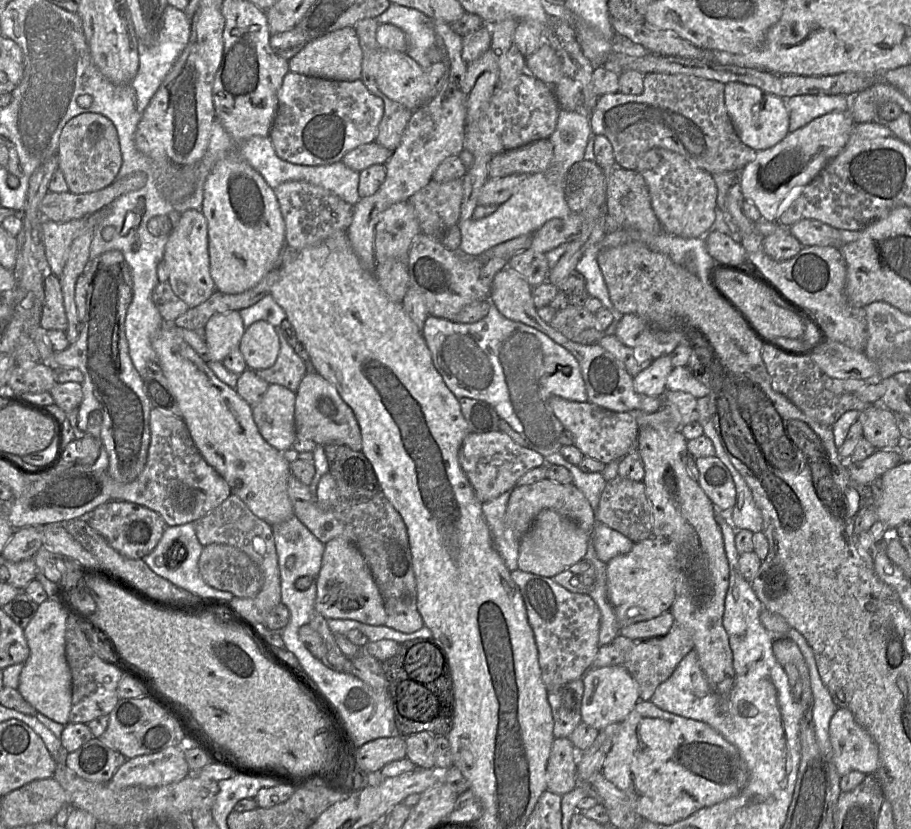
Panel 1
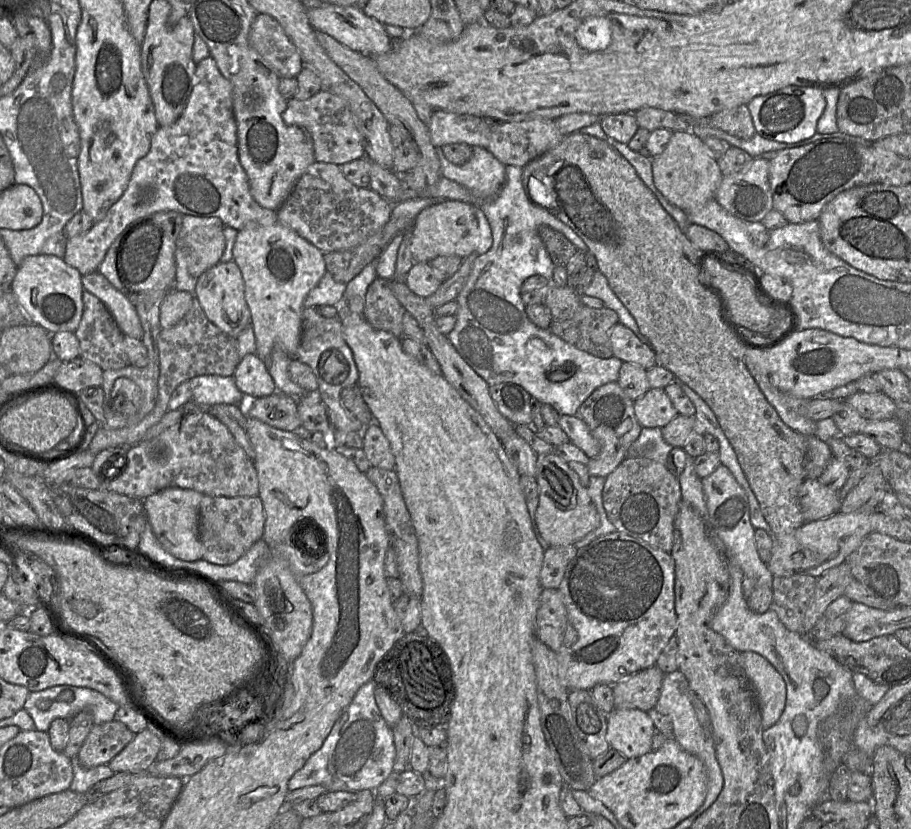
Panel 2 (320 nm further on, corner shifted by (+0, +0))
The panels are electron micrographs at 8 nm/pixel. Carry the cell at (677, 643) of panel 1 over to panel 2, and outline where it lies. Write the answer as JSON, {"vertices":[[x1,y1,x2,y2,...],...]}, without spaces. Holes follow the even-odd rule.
{"vertices":[[654,665,614,684,615,708,639,709,645,712,653,709,660,696,664,675]]}

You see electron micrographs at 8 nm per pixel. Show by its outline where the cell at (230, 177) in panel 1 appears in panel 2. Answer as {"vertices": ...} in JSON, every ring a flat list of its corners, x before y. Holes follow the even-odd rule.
{"vertices":[[277,222,271,226,238,230,233,261,243,276,257,356,267,362,273,349,281,348,294,358,301,340,304,300,326,273,324,253]]}

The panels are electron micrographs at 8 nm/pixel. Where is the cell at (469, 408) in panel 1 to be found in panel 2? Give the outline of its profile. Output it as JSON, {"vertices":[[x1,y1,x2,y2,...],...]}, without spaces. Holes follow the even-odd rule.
{"vertices":[[500,383,489,388,499,412,513,425,529,425,535,400,520,385]]}

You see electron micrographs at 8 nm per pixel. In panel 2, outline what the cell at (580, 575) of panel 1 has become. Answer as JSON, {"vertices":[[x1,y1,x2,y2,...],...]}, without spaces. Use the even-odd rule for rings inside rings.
{"vertices":[[574,544,553,546,545,550,539,575,543,588,558,588,560,586,567,565,576,552]]}

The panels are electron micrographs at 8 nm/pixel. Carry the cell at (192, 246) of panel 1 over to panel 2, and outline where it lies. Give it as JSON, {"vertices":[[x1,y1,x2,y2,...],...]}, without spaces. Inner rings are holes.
{"vertices":[[235,261,219,262,203,272,195,286,194,297,199,301,207,318,233,338,251,325,251,312,245,299,245,285,239,266]]}

